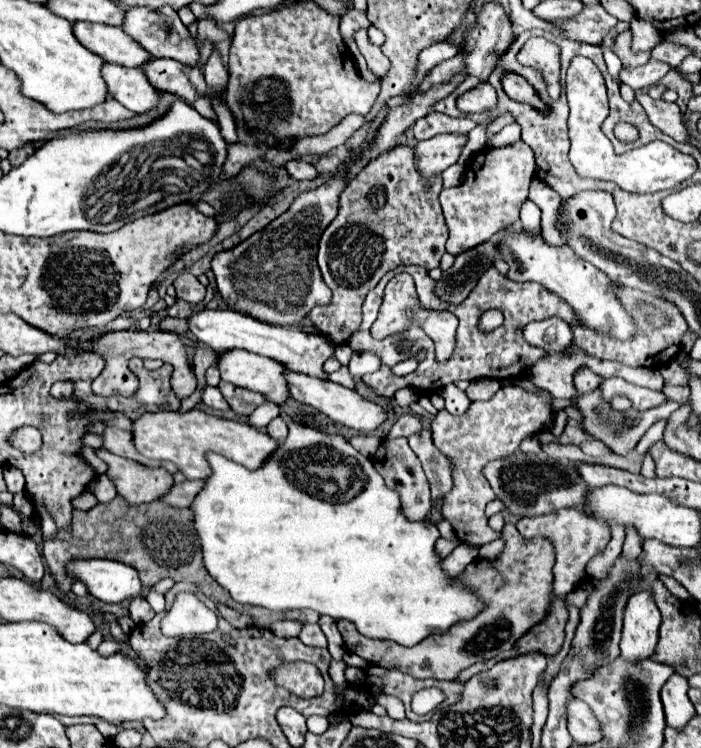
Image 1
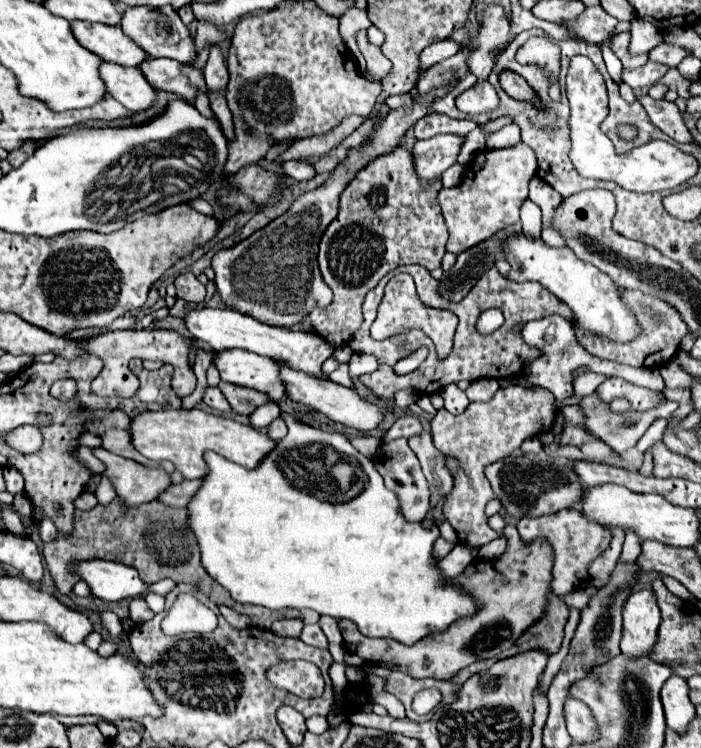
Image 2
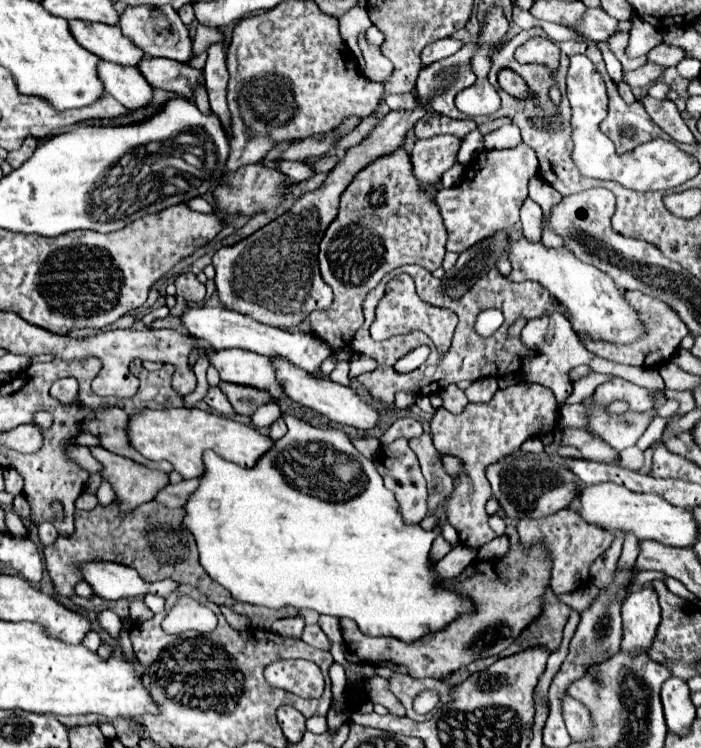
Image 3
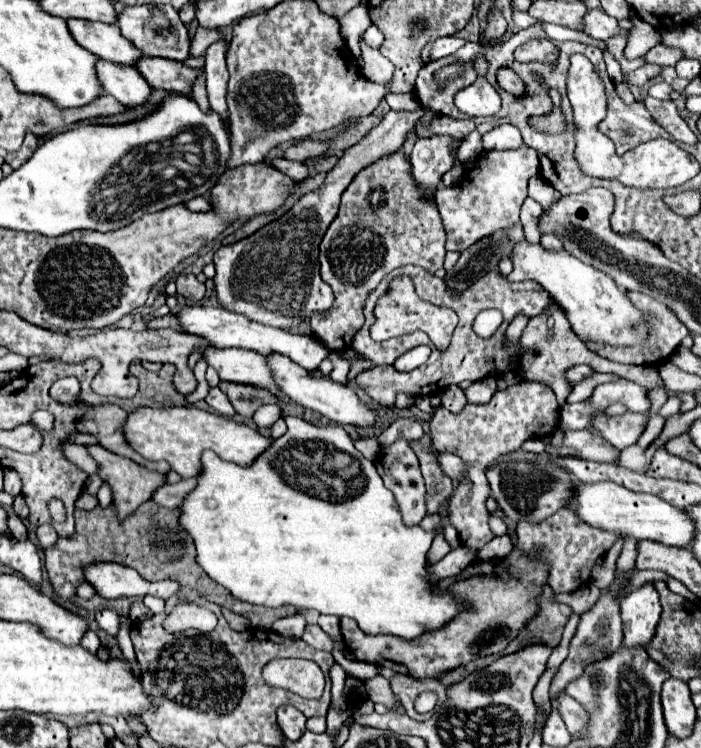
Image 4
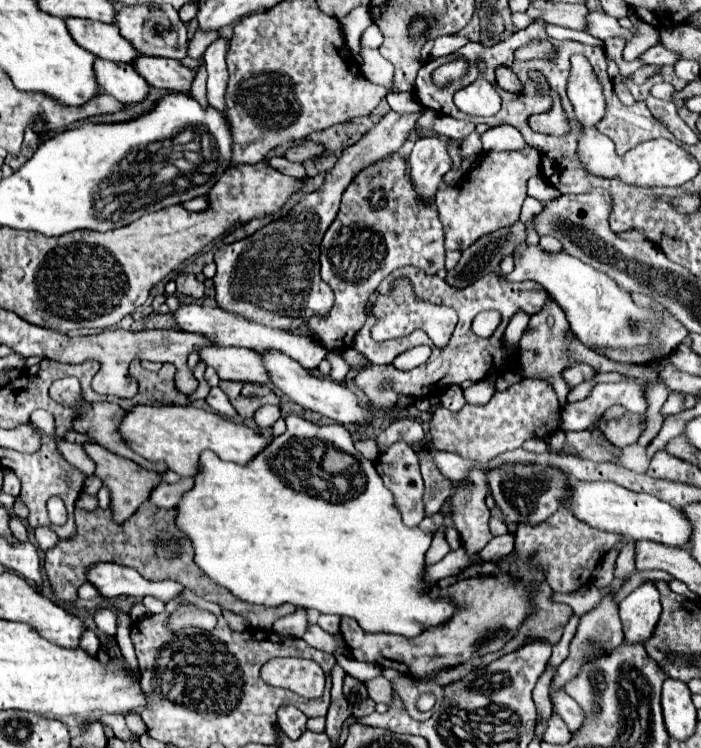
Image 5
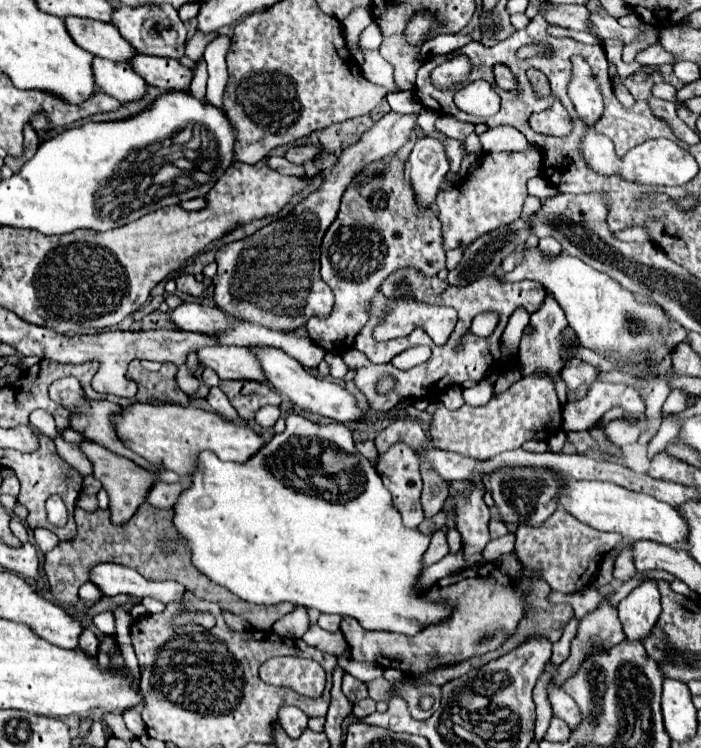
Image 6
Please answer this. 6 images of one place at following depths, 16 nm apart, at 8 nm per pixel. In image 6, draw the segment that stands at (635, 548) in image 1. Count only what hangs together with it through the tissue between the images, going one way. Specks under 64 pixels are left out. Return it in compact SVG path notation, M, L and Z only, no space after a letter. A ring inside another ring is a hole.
M626 544L620 552L620 556L616 558L616 568L614 568L614 578L620 582L630 580L636 574L636 568L632 564L632 544Z

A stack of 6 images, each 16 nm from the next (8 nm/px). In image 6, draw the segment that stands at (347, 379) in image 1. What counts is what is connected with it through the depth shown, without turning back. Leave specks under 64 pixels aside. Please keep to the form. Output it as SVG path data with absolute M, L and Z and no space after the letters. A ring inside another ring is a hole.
M326 354L324 360L330 364L330 376L334 380L344 380L344 376L346 376L346 364L340 358L340 354Z

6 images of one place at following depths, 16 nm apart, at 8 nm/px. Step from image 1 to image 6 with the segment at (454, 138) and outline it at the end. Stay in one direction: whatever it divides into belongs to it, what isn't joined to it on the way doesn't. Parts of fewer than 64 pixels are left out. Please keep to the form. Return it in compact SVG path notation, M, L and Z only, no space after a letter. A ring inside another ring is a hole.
M420 138L408 158L410 180L422 208L432 208L438 188L450 170L446 148L438 138Z

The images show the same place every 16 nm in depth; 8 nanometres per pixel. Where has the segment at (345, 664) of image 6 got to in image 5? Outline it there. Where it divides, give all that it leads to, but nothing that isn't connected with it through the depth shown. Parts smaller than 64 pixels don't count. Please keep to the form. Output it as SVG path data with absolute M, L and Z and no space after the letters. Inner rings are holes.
M334 652L336 656L336 662L354 678L362 680L362 682L368 682L376 676L380 676L380 668L376 664L364 664L364 662L358 662L358 660L348 660L346 656L341 653Z

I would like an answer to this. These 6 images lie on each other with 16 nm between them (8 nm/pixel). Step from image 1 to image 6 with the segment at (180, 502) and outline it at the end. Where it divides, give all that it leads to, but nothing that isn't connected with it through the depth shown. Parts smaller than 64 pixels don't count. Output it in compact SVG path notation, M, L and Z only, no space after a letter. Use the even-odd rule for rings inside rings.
M182 478L176 484L166 484L166 482L158 482L154 486L154 490L150 490L148 494L148 502L152 506L158 508L172 508L176 504L176 500L180 498L180 492L184 492L186 488L190 488L190 478Z

